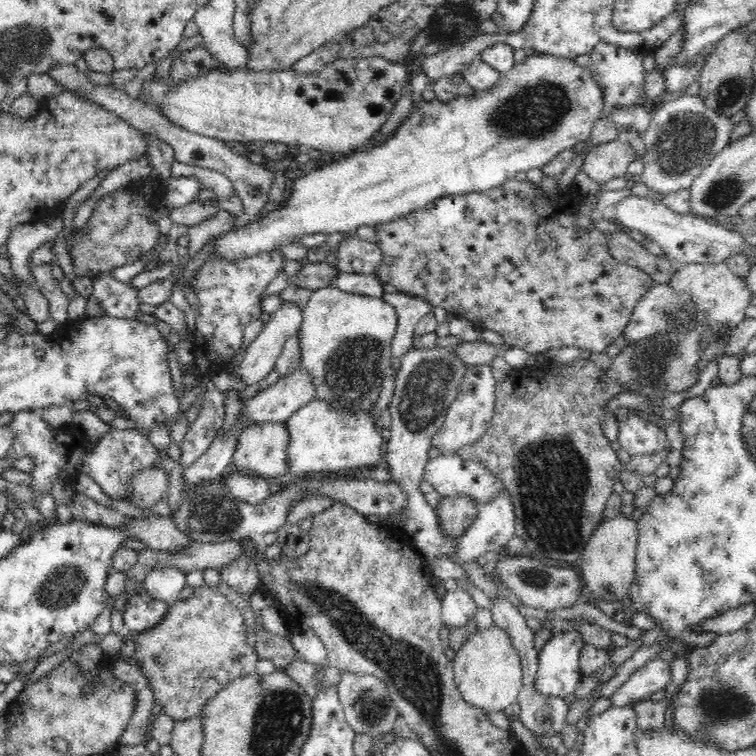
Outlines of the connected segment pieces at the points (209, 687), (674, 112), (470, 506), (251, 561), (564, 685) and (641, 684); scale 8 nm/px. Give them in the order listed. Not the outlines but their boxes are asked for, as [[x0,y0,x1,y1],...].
[[131,586,259,724],[634,93,734,196],[435,494,479,536],[220,551,259,594],[535,630,585,697],[609,657,672,708]]

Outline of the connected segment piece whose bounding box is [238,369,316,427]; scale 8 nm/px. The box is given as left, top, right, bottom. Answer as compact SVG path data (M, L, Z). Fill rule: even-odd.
M304 370L278 380L276 384L260 390L256 396L242 402L243 413L238 418L242 425L254 423L286 422L301 406L314 400L316 385Z

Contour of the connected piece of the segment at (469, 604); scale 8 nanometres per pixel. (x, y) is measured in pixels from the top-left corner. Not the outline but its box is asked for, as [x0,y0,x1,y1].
[441,585,476,629]

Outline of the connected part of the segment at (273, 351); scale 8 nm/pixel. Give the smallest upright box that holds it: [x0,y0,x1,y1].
[237,302,303,385]

